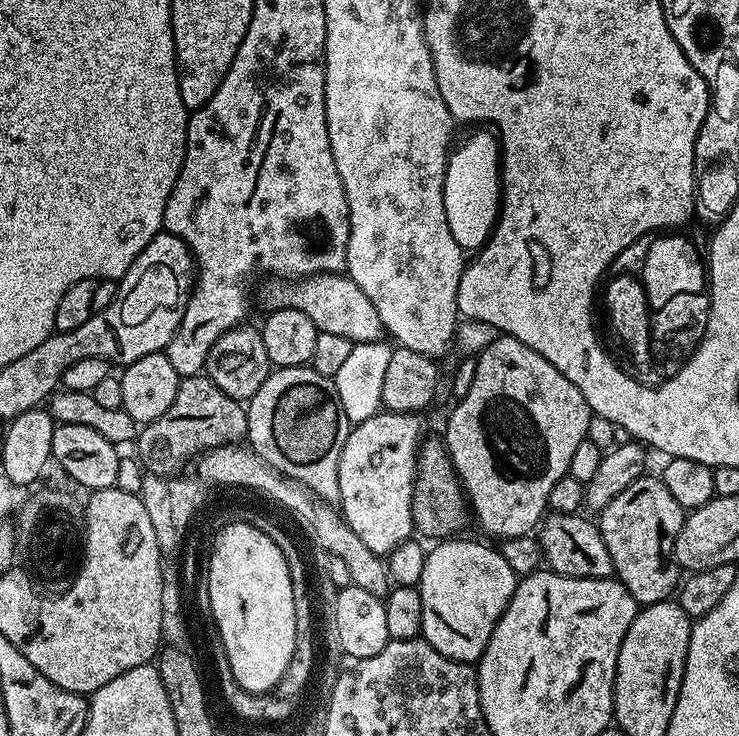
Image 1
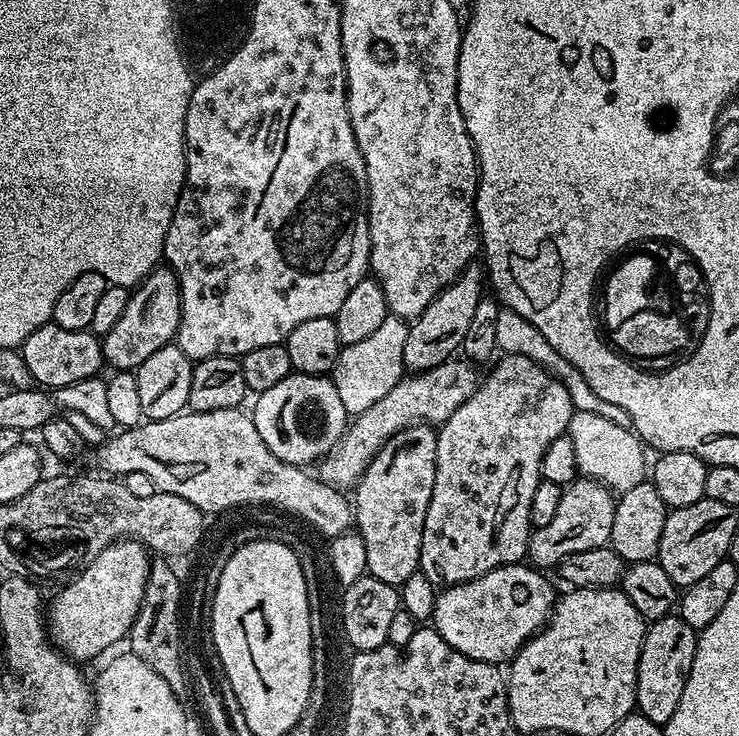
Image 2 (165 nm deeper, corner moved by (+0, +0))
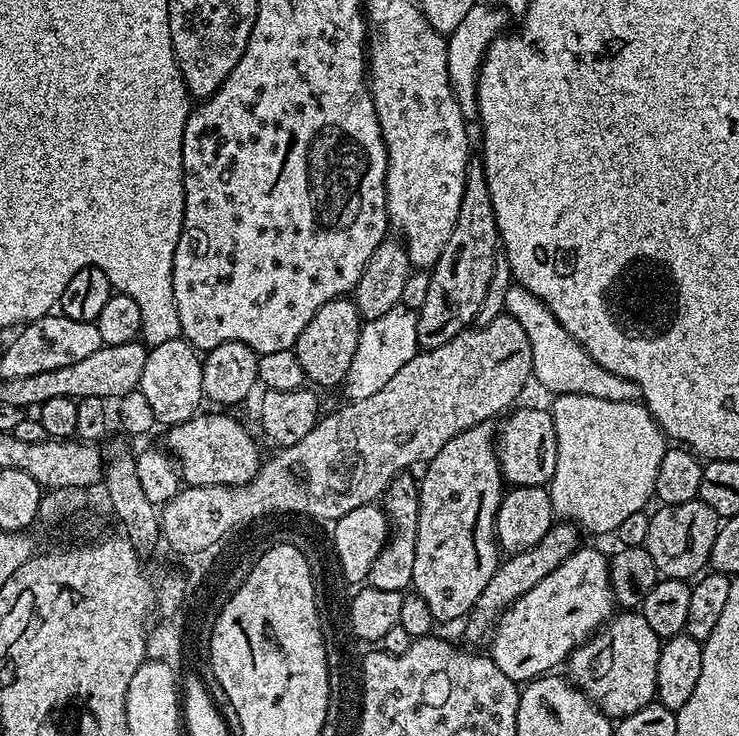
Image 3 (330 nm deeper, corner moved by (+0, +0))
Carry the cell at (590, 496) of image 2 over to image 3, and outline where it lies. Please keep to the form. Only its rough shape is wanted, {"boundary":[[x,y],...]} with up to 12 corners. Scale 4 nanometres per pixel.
{"boundary":[[556,522],[542,542],[496,567],[468,613],[465,638],[485,641],[500,615],[582,544]]}

